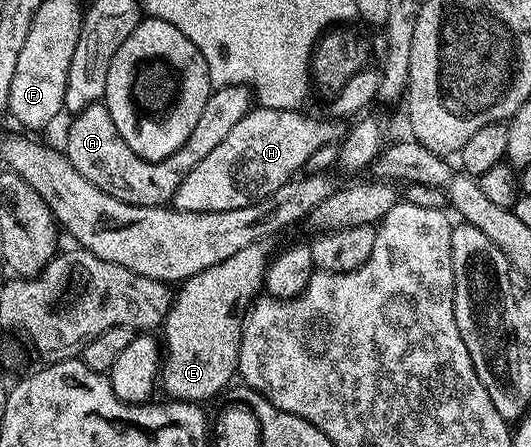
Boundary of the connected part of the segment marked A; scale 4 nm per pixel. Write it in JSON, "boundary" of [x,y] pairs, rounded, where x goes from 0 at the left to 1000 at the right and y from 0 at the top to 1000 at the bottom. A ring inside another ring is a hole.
{"boundary":[[[437,188],[426,197],[395,204],[390,219],[390,237],[382,237],[382,255],[375,255],[375,273],[367,273],[367,291],[360,291],[360,309],[330,345],[322,345],[305,358],[271,358],[232,318],[224,291],[217,291],[217,273],[209,273],[209,255],[198,244],[196,230],[185,228],[164,237],[154,251],[143,253],[122,295],[122,322],[119,338],[122,351],[179,416],[200,423],[209,443],[224,443],[241,456],[254,461],[311,461],[324,450],[333,418],[345,407],[345,398],[420,309],[443,284],[443,273],[469,253],[478,239],[480,215],[460,188]]]}

